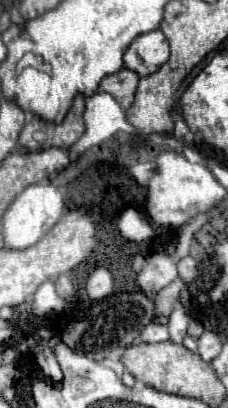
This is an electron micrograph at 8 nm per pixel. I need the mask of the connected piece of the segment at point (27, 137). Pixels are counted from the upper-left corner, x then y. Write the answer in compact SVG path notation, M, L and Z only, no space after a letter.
M76 96L70 112L64 122L50 124L40 118L32 118L20 134L20 150L22 152L40 152L48 148L68 150L82 134L84 134L84 96Z

